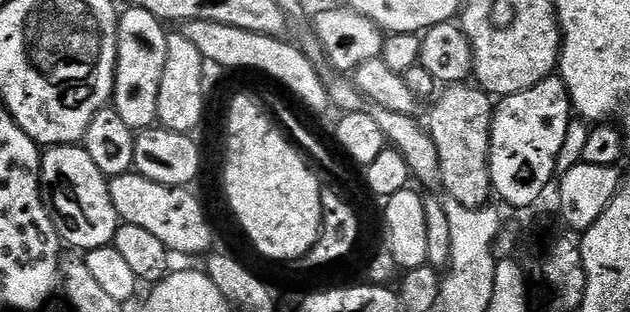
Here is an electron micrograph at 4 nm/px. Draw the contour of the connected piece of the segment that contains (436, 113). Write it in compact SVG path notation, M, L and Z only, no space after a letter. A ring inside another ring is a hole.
M463 82L451 84L430 112L430 140L438 155L437 175L442 178L445 195L466 208L483 209L491 203L490 127L495 105L489 92Z

